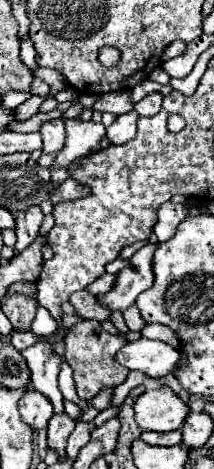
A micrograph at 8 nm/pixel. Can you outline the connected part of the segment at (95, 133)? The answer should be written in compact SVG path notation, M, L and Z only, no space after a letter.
M64 119L66 125L66 143L58 151L52 169L68 167L78 155L92 153L100 149L100 139L106 135L106 129L102 123L94 121L78 121L78 119Z

